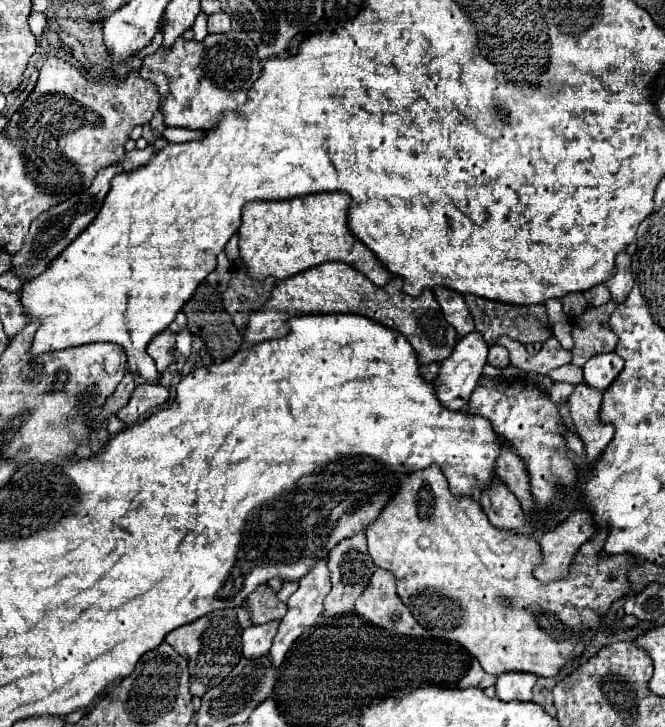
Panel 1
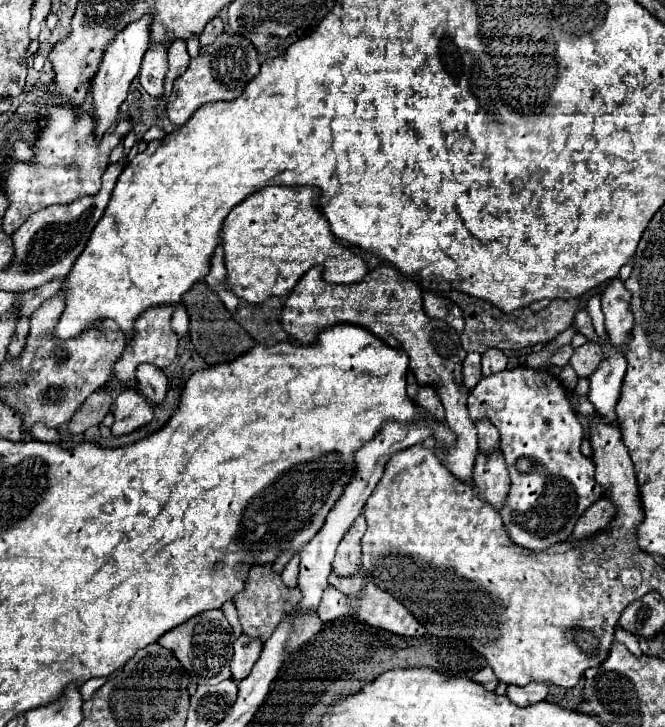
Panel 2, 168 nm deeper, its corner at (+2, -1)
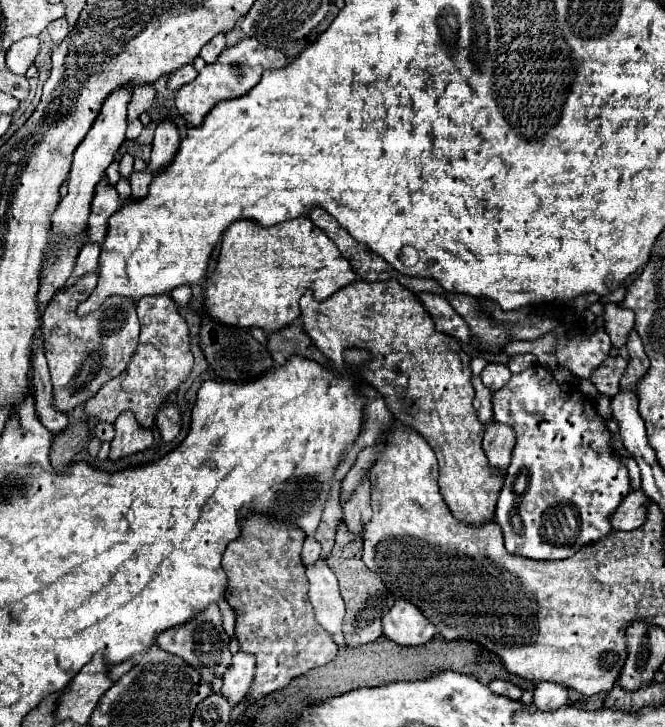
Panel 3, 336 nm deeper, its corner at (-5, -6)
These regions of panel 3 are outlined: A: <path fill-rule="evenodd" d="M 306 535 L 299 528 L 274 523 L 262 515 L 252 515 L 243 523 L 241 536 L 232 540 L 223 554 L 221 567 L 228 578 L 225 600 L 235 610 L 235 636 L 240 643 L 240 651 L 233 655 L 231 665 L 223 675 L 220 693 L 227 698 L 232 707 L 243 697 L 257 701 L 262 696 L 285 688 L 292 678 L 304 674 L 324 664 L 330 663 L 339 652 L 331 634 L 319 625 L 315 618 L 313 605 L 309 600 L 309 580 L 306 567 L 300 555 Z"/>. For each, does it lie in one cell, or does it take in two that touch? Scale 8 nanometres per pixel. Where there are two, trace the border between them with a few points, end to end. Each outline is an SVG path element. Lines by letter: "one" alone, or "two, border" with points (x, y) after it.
A: two, border (240, 651), (250, 652), (255, 657), (254, 676), (245, 694), (246, 696)

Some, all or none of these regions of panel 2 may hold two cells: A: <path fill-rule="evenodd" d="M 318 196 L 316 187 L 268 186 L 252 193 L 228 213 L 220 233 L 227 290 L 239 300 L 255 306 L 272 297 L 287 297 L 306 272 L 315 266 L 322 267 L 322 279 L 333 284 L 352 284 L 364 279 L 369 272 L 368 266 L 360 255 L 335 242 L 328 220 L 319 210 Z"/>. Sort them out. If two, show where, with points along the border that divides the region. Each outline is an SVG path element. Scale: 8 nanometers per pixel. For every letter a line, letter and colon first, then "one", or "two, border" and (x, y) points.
A: one

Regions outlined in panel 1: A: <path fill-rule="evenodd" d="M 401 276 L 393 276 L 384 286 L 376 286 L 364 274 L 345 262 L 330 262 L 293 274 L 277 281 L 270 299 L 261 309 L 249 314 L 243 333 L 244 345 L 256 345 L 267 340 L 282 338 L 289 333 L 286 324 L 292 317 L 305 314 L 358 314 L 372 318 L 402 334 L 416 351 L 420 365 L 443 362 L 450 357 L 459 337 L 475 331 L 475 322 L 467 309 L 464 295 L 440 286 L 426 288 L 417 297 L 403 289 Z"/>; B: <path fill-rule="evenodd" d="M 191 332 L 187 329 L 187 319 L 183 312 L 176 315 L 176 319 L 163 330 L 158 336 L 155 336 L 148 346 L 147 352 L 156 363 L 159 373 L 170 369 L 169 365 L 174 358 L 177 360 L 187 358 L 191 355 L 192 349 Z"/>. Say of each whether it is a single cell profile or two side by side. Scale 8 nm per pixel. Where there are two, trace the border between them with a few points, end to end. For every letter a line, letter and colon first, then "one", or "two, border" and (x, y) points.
A: two, border (433, 289), (435, 300), (443, 317), (459, 336)
B: two, border (186, 328), (184, 327), (174, 338), (174, 352), (176, 356)

